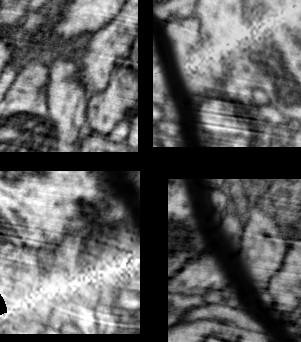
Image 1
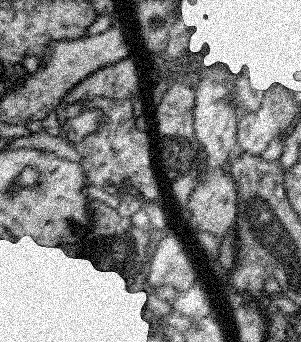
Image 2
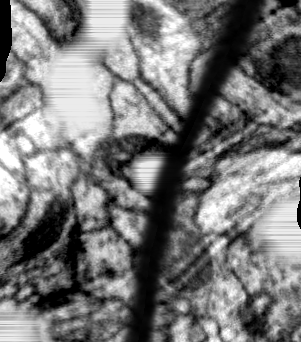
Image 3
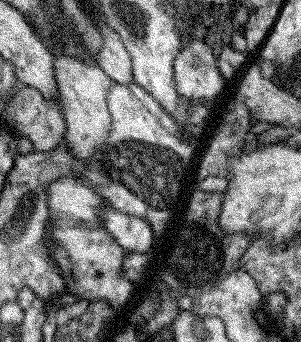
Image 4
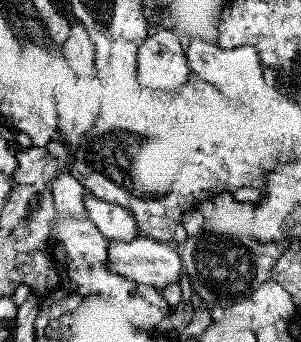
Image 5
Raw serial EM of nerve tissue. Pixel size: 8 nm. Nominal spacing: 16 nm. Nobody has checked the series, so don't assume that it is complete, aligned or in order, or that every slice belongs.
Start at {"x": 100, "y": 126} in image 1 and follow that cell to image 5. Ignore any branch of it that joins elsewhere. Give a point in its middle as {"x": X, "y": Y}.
{"x": 27, "y": 107}

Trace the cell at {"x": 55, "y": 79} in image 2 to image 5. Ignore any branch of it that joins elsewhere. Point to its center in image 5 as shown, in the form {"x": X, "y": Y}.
{"x": 238, "y": 72}

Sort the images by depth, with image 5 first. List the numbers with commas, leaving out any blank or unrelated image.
5, 4, 3, 2, 1

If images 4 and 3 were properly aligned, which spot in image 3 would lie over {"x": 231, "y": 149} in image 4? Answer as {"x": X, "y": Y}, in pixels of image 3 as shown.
{"x": 224, "y": 151}

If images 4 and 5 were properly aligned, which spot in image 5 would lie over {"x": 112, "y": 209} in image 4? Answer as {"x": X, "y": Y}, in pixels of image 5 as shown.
{"x": 94, "y": 198}

